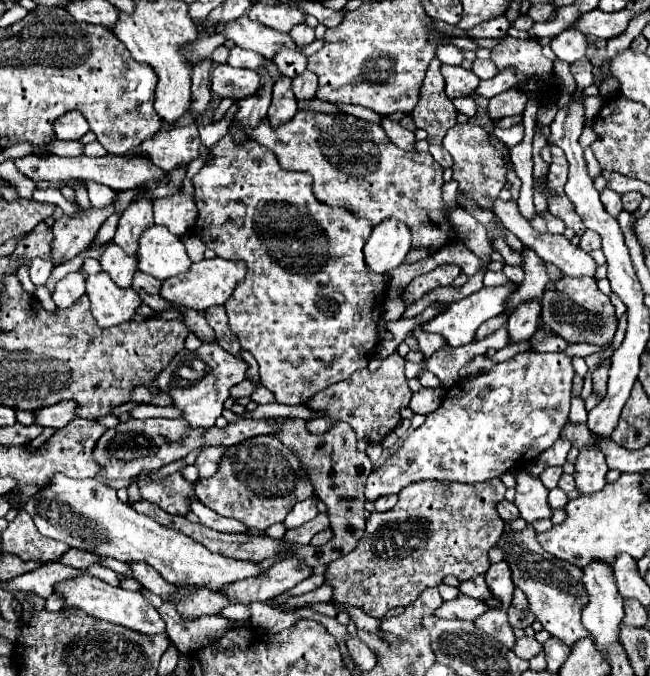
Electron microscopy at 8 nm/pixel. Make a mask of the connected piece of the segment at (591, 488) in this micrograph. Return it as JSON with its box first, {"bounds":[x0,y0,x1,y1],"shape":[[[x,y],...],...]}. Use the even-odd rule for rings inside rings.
{"bounds":[576,449,608,493],"shape":[[[582,449],[576,461],[576,489],[580,493],[596,493],[604,489],[606,485],[606,473],[608,465],[604,461],[604,455],[598,453],[598,449]]]}

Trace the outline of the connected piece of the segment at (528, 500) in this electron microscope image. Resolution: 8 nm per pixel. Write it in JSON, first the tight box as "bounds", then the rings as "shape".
{"bounds":[514,471,550,523],"shape":[[[518,471],[516,477],[516,499],[514,505],[520,511],[520,517],[526,523],[532,523],[542,517],[550,517],[550,505],[548,505],[548,489],[542,485],[538,477],[528,475],[526,471]]]}

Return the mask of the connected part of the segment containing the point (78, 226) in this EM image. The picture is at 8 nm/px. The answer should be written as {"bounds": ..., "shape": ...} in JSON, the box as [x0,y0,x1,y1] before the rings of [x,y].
{"bounds":[50,205,114,265],"shape":[[[114,205],[106,209],[90,209],[80,217],[60,217],[54,227],[54,241],[52,241],[52,251],[50,257],[54,265],[66,263],[74,259],[78,253],[82,253],[90,241],[96,237],[100,225],[114,213]]]}

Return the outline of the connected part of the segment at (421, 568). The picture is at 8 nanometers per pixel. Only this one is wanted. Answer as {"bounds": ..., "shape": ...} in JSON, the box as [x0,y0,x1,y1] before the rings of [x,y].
{"bounds":[324,479,506,619],"shape":[[[500,479],[484,481],[482,485],[462,485],[448,481],[418,481],[398,493],[398,503],[386,513],[374,511],[366,521],[366,535],[354,551],[332,561],[324,573],[324,583],[334,589],[334,599],[344,605],[354,605],[368,615],[382,619],[392,607],[410,605],[426,587],[438,587],[446,575],[456,575],[460,581],[486,573],[490,567],[488,551],[496,545],[504,531],[504,521],[498,517],[496,505],[504,499],[506,487]]]}

